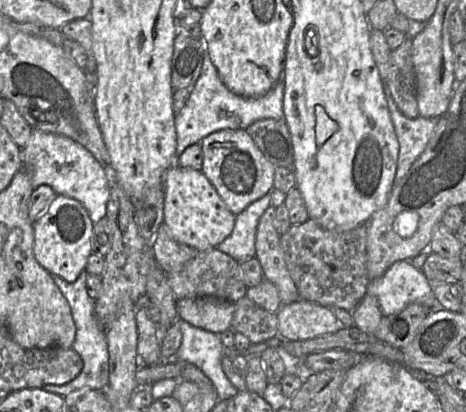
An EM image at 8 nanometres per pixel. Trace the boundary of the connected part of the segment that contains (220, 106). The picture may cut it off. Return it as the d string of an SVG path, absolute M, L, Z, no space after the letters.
M204 45L200 75L195 82L184 108L175 115L176 156L190 145L198 144L207 135L223 129L246 129L261 119L284 120L284 82L281 78L263 96L243 97L232 93L221 81Z

